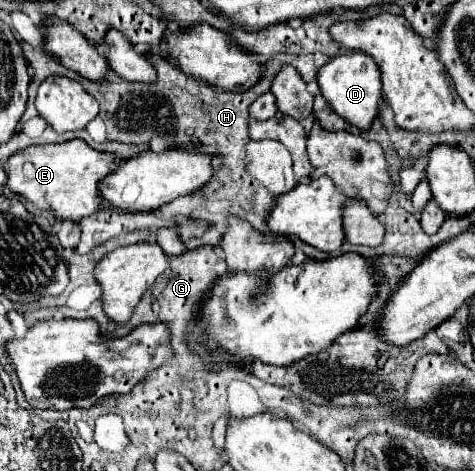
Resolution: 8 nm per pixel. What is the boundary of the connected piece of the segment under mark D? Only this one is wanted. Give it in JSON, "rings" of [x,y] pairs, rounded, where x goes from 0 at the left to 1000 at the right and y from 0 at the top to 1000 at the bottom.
{"rings":[[[739,108],[726,117],[701,121],[684,142],[672,146],[667,176],[676,185],[680,206],[697,223],[697,231],[714,248],[722,248],[735,265],[747,265],[756,274],[777,274],[785,265],[806,193],[802,193],[802,155],[777,117],[768,117],[760,108],[752,108],[752,113]]]}

